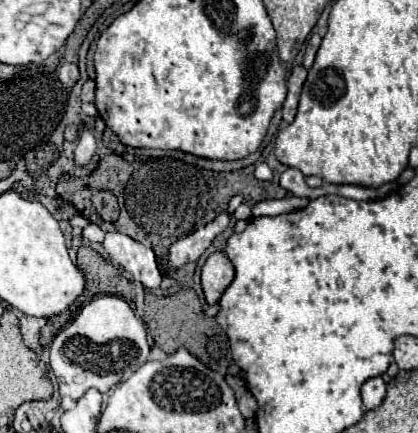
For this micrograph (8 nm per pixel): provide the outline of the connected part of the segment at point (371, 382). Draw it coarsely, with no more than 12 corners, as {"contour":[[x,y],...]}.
{"contour":[[371,377],[361,385],[363,405],[375,409],[385,399],[385,383]]}

